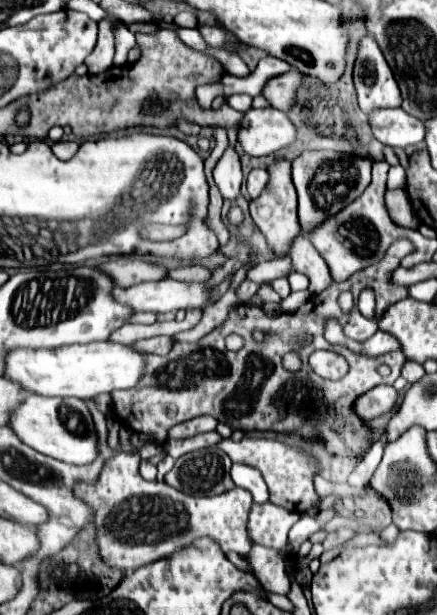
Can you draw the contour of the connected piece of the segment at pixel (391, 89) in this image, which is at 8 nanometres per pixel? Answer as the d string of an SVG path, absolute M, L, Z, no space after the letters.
M363 38L359 48L359 58L355 62L355 90L359 98L359 108L371 114L377 108L399 108L401 94L399 86L385 62L377 42L373 38Z

